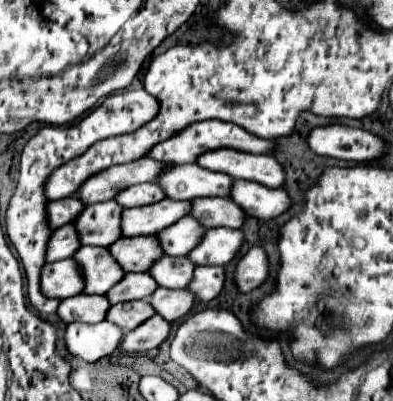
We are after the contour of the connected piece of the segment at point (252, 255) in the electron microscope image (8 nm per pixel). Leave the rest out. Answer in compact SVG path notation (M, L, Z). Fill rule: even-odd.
M253 246L239 262L235 272L235 282L239 292L251 292L259 288L269 276L269 258L263 248Z

